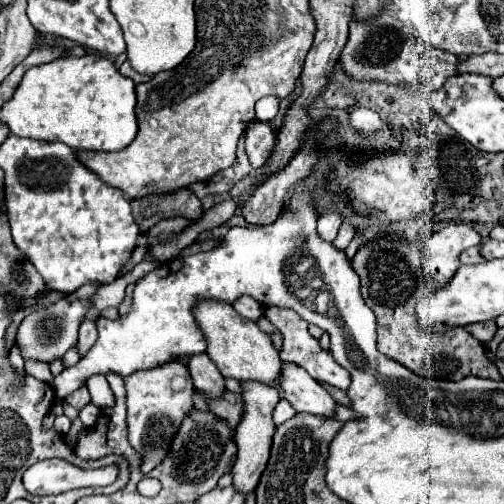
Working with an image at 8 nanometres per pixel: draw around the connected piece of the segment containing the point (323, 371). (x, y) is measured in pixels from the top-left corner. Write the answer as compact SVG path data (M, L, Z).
M271 306L267 308L265 312L265 318L271 320L271 324L277 326L277 330L283 334L283 348L281 348L281 360L285 362L293 362L301 368L305 368L309 372L311 378L315 378L317 382L323 382L323 384L331 384L335 388L341 388L341 390L347 390L349 384L351 384L351 378L349 378L349 372L339 366L333 356L329 352L323 352L321 346L319 346L319 340L315 340L309 330L307 330L307 324L305 320L295 312L295 310L287 310L287 308L277 308L277 306Z

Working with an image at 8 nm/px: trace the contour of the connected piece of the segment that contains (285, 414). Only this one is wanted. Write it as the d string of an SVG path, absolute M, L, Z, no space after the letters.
M279 400L277 408L275 408L275 424L279 426L279 424L283 424L285 420L293 418L295 414L297 414L297 412L293 410L293 406L291 406L287 400Z

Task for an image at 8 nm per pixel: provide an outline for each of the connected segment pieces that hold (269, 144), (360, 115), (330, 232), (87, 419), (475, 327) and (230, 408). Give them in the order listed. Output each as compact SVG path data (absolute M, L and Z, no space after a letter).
M259 122L259 124L249 124L245 134L247 134L247 156L251 168L265 166L267 158L271 158L275 150L275 142L277 142L275 130Z
M355 108L349 118L351 118L351 126L357 128L359 132L365 132L365 134L379 132L381 124L383 124L381 118L375 116L375 112L369 108Z
M331 208L331 212L321 216L317 222L317 230L319 230L321 238L327 242L333 242L337 238L339 226L341 226L341 212L337 208Z
M87 404L87 406L79 412L79 418L83 420L83 424L85 424L85 426L95 424L97 416L99 416L99 408L97 408L97 406L93 406L93 404Z
M495 320L467 324L465 328L467 328L467 332L471 332L471 336L475 336L475 338L481 340L481 342L491 342L493 336L495 336L495 332L497 332L497 324L495 324Z
M227 390L227 392L223 392L223 396L219 400L211 400L207 396L205 396L205 400L207 400L207 404L209 404L209 408L211 408L213 414L217 414L223 420L229 422L231 430L237 428L239 416L243 414L243 400L241 400L239 394L233 394L233 392Z

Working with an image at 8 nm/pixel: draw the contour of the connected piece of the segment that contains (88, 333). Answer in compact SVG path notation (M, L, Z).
M85 320L82 322L79 328L77 350L79 350L79 356L83 358L91 346L95 344L98 338L98 331L95 321Z

